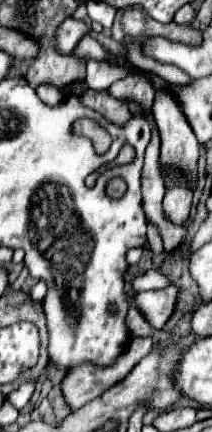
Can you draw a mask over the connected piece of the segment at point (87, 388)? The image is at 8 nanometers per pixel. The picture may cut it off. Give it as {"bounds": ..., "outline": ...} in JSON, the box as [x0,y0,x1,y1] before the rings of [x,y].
{"bounds":[60,338,150,410],"outline":[[[134,338],[126,346],[124,354],[120,354],[120,358],[116,358],[116,362],[110,366],[96,366],[86,362],[70,368],[60,384],[64,402],[70,406],[70,410],[78,410],[104,390],[120,382],[120,378],[124,378],[124,374],[128,374],[128,370],[132,370],[132,366],[136,366],[136,362],[140,362],[140,358],[150,352],[150,348],[150,338]]]}

